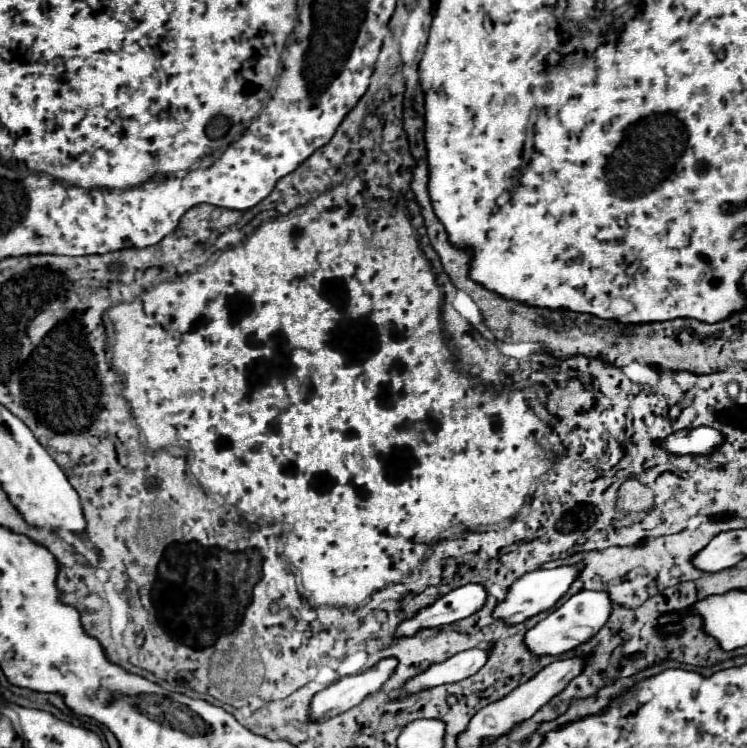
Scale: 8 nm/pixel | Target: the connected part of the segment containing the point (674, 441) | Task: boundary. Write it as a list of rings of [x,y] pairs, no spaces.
[[[690,427],[690,429],[680,429],[670,433],[664,439],[656,439],[654,443],[660,445],[664,451],[670,455],[712,455],[722,443],[724,435],[718,429],[712,427]]]

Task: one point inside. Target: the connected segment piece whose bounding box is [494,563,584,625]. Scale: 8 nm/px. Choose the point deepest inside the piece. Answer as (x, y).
(538, 591)

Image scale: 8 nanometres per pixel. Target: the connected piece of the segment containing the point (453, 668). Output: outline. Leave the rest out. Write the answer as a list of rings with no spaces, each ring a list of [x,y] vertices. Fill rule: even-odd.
[[[488,643],[486,647],[474,647],[474,649],[468,649],[468,651],[462,651],[462,653],[456,653],[448,661],[436,663],[428,671],[410,679],[404,685],[402,691],[404,693],[416,693],[420,689],[462,681],[462,679],[478,673],[486,665],[486,659],[490,657],[490,651],[492,651],[492,643]]]

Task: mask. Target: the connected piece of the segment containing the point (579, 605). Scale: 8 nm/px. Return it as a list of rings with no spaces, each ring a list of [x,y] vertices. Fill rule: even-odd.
[[[580,591],[572,595],[562,607],[552,611],[544,621],[532,627],[526,633],[524,643],[534,655],[562,655],[592,639],[606,625],[610,611],[612,611],[612,603],[606,591]]]

